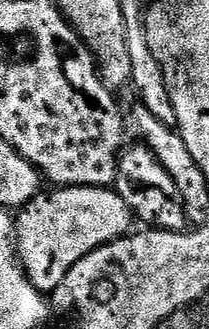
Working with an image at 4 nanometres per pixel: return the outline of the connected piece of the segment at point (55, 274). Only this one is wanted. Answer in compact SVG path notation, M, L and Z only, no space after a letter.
M103 185L57 187L52 190L54 193L42 192L34 197L16 214L17 260L38 291L51 295L79 259L108 241L119 240L134 228L135 214L124 192L115 190Z

